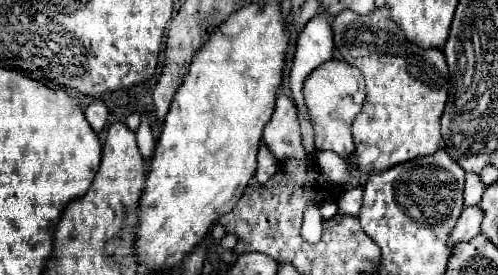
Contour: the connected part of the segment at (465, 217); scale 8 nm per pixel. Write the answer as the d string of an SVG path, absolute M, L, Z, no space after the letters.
M479 206L465 208L449 236L449 246L453 248L459 242L467 242L467 240L475 238L479 234L479 226L481 226L481 208Z

